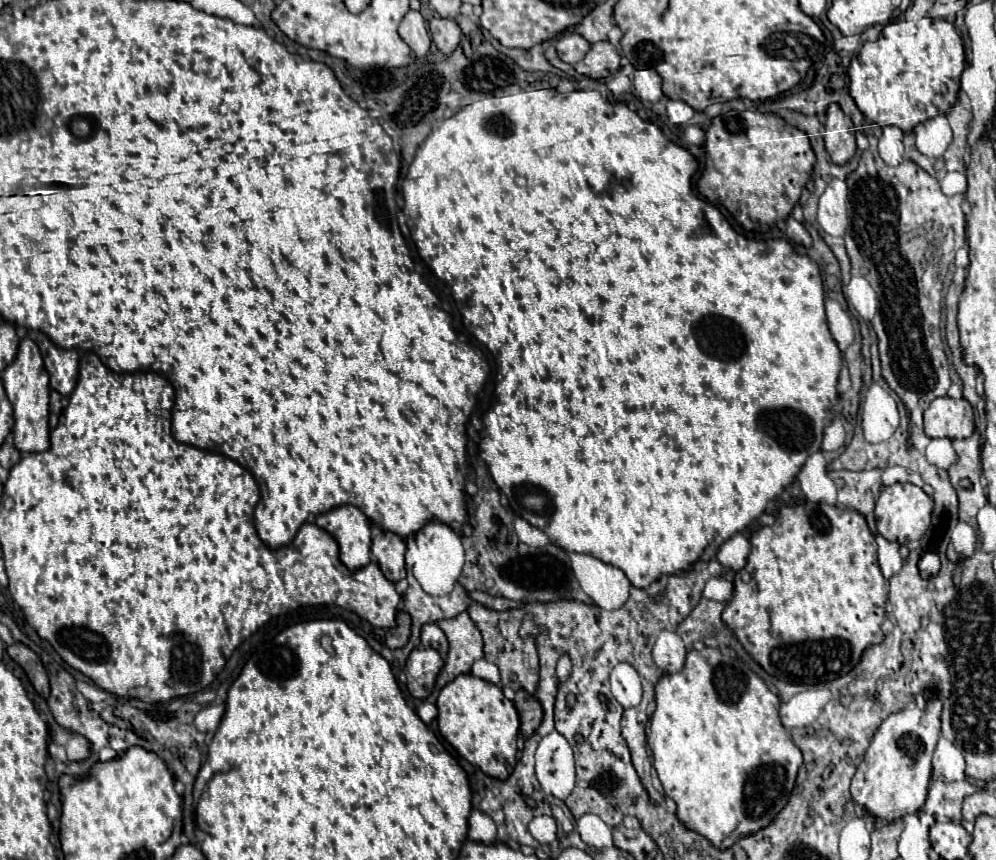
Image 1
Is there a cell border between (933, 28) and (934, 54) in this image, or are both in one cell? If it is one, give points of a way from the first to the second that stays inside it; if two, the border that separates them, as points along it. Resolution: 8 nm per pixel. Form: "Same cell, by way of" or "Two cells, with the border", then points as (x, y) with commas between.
Same cell, by way of (934, 41)

